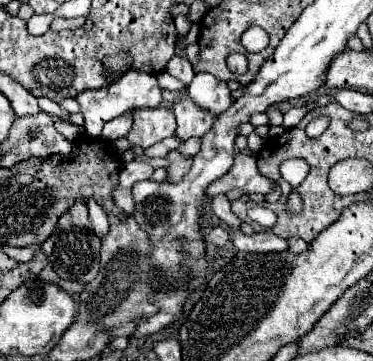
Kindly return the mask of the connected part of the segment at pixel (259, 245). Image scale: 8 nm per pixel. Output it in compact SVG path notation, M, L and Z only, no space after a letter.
M239 227L231 229L231 243L243 253L283 253L287 251L287 239L277 237L273 231L245 235Z

